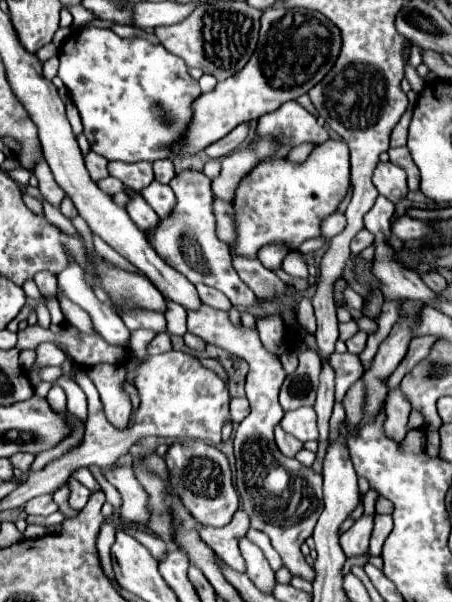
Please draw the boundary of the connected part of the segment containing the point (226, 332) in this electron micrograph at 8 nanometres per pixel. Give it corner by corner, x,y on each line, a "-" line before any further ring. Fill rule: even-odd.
203,304
199,310
187,310
187,330
195,336
203,338
207,344
215,344
239,358
243,358
249,364
249,376
245,382
247,400
251,404
251,414
239,424
235,432
235,458
237,458
237,492
243,502
243,510
251,518
251,526
255,530
265,532
271,538
271,544
281,554
285,568
293,576
299,576
303,580
313,582
315,580
315,568
307,564
305,556
301,554
301,544
313,534
313,528
317,524
317,516
323,508
323,478
313,472
313,468
303,466
301,462
287,458
281,454
281,450
275,444
273,430
283,418
283,408
277,400
277,392
285,380
285,370
281,366
279,356
265,350
261,344
259,332
255,328
247,328
243,324
233,324
229,320
229,312
211,308
-
273,468
285,468
289,474
289,484
279,494
269,492
265,488
265,478
269,470

